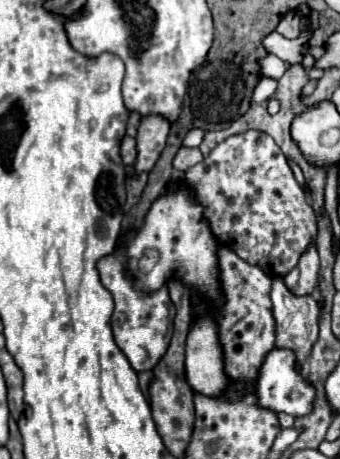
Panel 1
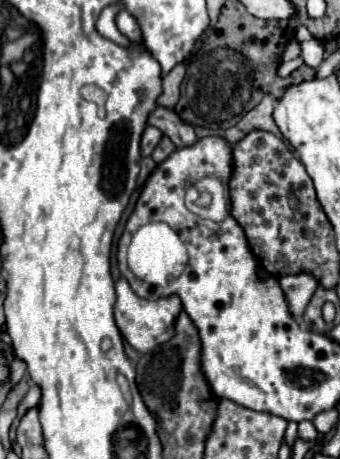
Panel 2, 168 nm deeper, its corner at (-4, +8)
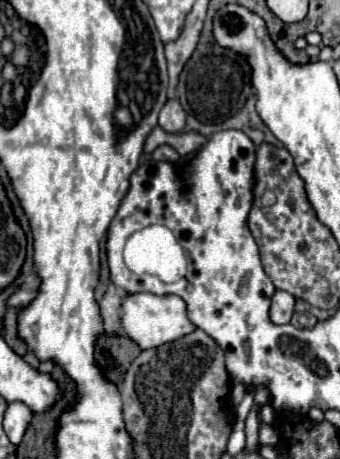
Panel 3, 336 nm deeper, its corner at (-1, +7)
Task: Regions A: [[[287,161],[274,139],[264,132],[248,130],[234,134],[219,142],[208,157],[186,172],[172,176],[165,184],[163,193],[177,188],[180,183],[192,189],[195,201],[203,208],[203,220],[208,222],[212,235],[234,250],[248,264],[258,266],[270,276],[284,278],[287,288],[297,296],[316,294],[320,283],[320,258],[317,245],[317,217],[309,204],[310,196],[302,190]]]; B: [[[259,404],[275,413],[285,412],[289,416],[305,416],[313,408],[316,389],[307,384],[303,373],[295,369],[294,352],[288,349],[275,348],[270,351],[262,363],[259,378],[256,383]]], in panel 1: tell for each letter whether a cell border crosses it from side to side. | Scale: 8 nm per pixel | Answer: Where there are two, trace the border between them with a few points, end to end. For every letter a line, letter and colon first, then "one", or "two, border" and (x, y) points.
A: two, border (315, 240), (307, 244), (295, 265), (282, 276)
B: one

